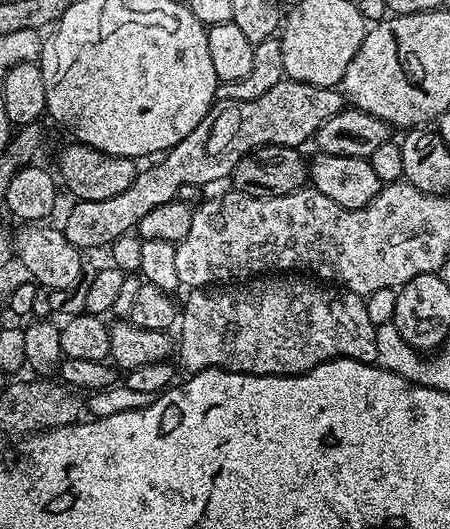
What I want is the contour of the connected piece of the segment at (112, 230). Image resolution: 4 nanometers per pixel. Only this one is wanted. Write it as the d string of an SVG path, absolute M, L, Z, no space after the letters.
M282 79L270 90L265 90L261 98L252 100L219 100L211 105L207 116L193 126L193 134L181 138L162 157L160 164L152 168L136 171L133 186L116 194L114 198L100 200L80 200L72 203L67 212L67 221L61 224L65 238L80 250L109 246L117 238L134 233L141 218L157 206L165 206L176 199L181 186L206 186L218 180L226 181L231 171L256 148L270 144L299 148L310 141L329 118L343 111L345 97L338 87L309 86L309 82Z

